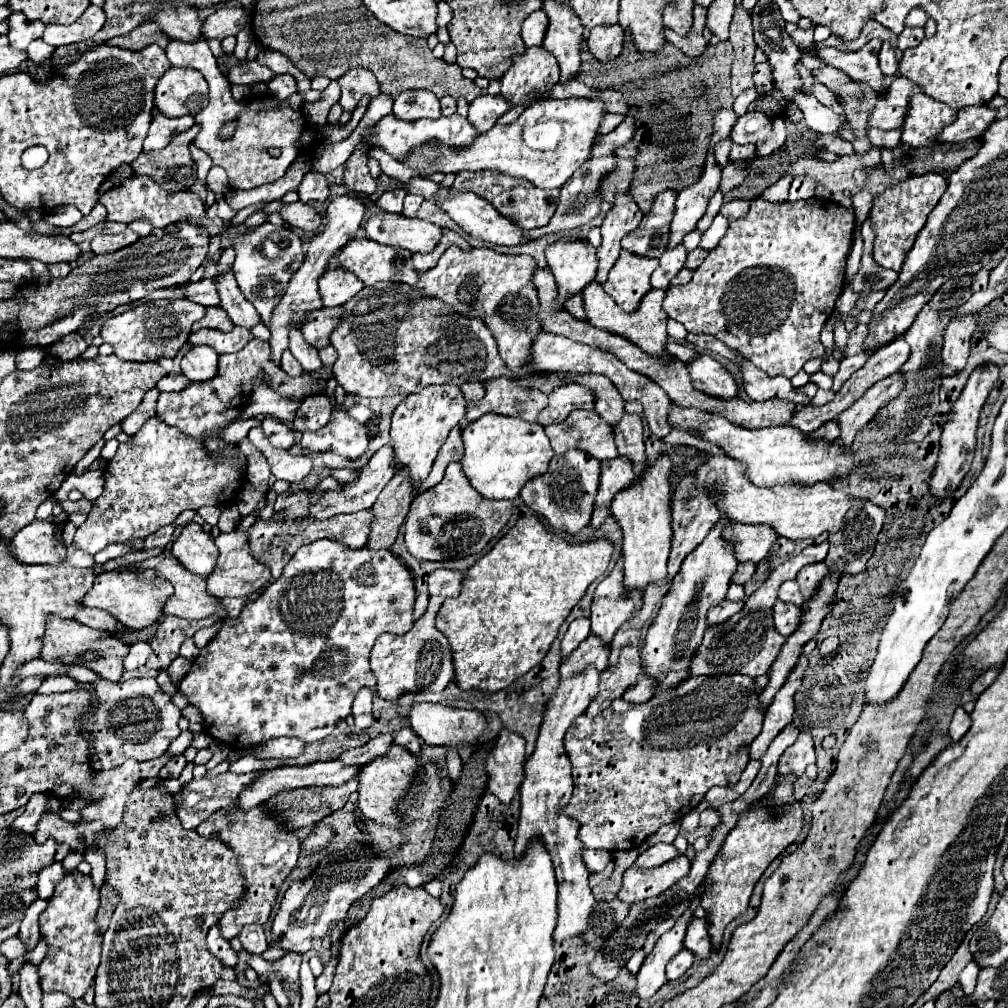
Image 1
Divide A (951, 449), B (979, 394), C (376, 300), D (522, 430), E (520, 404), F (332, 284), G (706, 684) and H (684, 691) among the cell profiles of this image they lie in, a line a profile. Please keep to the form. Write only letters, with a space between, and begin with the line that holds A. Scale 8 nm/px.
A B
C
D
E
F
G H

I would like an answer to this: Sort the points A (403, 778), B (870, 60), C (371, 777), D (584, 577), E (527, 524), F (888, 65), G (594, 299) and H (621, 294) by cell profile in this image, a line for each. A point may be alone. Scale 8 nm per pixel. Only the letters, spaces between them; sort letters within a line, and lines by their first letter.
A C
B
D E
F
G
H

